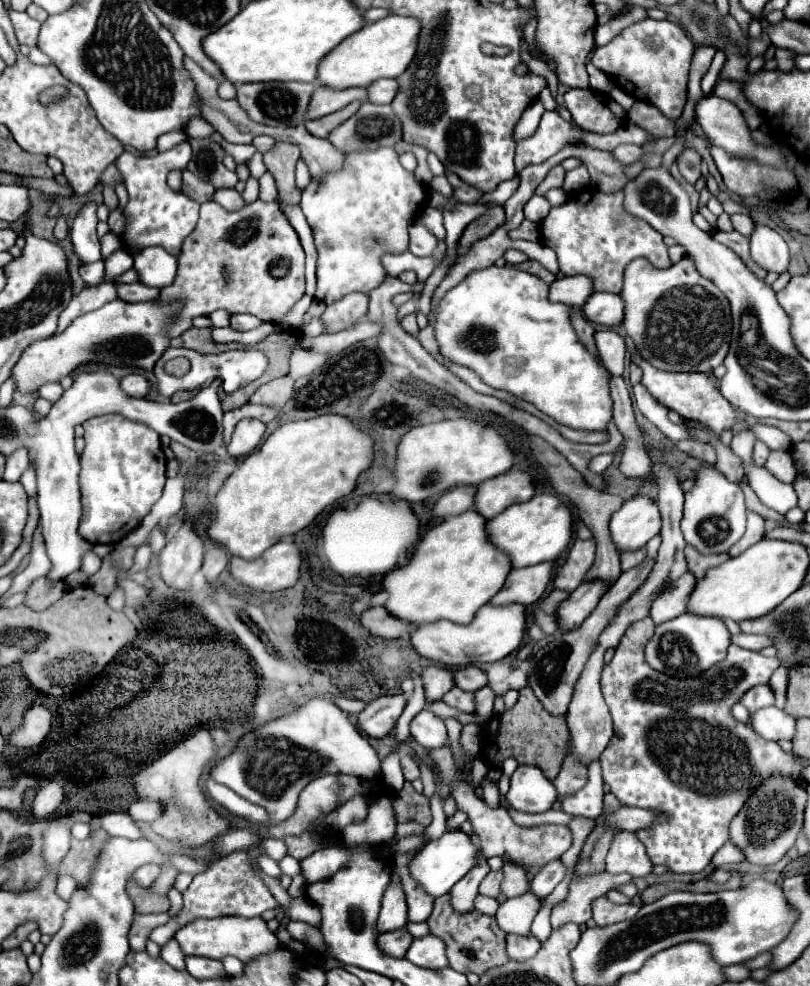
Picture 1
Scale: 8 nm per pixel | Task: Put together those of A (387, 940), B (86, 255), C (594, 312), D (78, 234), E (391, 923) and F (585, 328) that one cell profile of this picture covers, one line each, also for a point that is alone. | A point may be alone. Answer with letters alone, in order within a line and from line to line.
A
B D
C
E
F

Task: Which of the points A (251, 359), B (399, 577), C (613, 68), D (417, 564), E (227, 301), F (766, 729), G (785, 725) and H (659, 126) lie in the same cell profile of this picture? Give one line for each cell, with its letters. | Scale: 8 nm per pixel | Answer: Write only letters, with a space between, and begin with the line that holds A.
A
B D
C
E
F G
H

